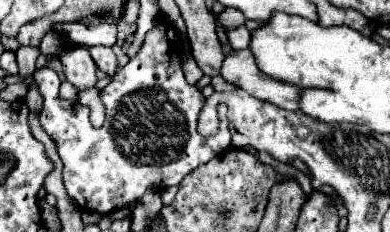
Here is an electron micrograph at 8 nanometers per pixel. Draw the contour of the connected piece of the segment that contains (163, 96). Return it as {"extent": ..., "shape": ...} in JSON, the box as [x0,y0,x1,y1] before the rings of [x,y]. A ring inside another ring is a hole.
{"extent":[33,18,231,214],"shape":[[[165,18],[157,20],[157,26],[145,34],[139,52],[101,90],[105,124],[99,130],[91,126],[87,106],[79,104],[79,100],[59,98],[61,80],[57,72],[45,66],[37,68],[33,78],[43,96],[39,122],[57,144],[63,160],[65,190],[81,210],[107,214],[125,208],[141,200],[149,190],[161,192],[167,186],[179,184],[189,172],[219,156],[231,144],[225,104],[217,107],[219,134],[207,140],[199,136],[197,116],[205,98],[199,88],[185,80],[177,34]],[[121,130],[127,130],[127,142],[123,142]]]}

